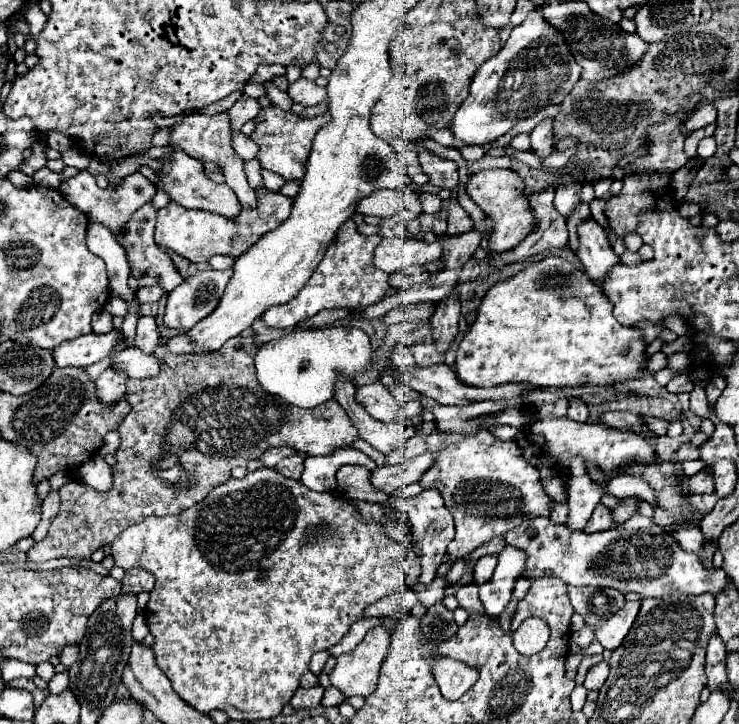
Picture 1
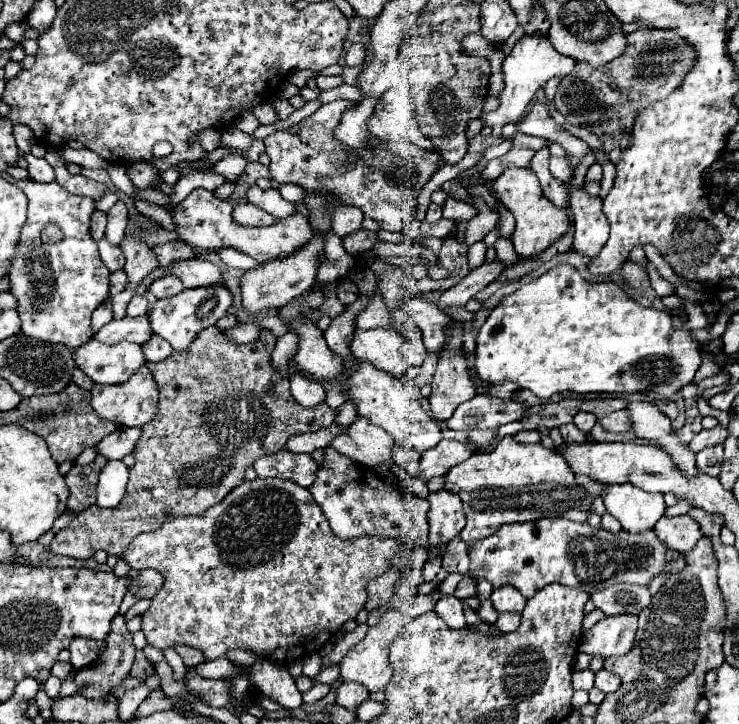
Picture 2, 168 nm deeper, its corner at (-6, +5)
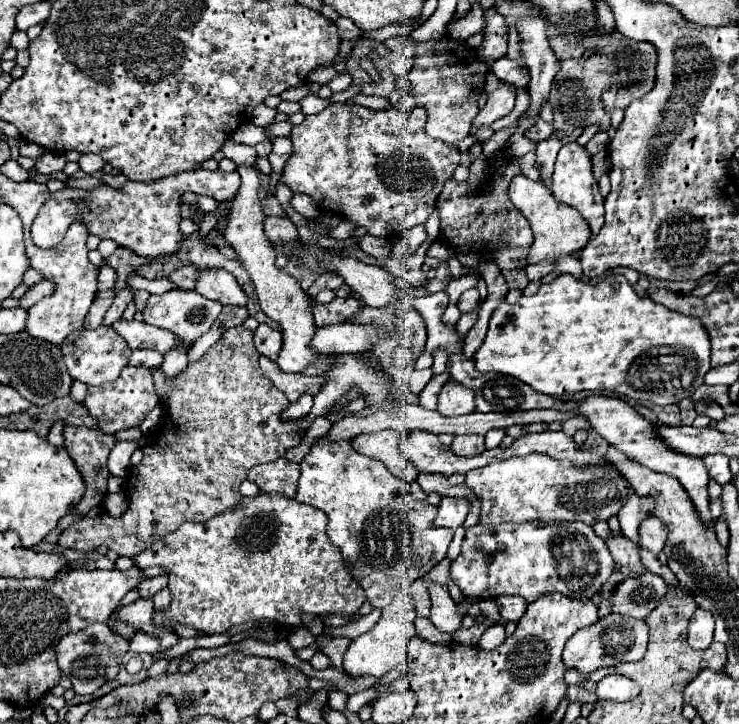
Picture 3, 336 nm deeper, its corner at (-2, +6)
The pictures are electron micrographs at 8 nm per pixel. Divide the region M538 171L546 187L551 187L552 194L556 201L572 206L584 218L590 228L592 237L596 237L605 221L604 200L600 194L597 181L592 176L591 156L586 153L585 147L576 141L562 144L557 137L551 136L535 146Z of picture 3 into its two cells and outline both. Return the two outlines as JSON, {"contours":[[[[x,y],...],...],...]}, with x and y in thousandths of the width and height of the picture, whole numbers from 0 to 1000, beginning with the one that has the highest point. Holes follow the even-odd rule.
{"contours":[[[[750,188],[732,193],[732,196],[728,196],[727,202],[724,202],[724,225],[728,227],[727,235],[731,238],[731,243],[733,246],[732,251],[735,251],[739,258],[746,256],[750,227],[752,224],[755,210],[760,202],[760,196]]],[[[779,195],[763,199],[752,217],[744,258],[752,278],[778,287],[796,308],[801,327],[806,327],[819,305],[819,272],[812,268],[809,253],[801,243],[801,228],[800,215],[793,211],[792,203]]]]}

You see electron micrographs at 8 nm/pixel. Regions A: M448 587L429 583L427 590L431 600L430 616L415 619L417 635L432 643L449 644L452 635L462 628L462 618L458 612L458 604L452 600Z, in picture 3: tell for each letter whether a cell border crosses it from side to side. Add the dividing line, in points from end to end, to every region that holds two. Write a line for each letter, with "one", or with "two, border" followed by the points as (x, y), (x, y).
A: two, border (427, 618), (441, 631), (452, 634)

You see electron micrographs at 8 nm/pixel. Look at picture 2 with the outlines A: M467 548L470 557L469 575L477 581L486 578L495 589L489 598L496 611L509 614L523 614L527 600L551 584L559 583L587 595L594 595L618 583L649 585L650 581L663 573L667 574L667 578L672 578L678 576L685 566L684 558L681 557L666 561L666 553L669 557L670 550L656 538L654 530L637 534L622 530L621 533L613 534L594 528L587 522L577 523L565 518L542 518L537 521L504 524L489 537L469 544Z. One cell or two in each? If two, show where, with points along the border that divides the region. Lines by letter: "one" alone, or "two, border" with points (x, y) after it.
A: two, border (495, 589), (500, 585), (508, 583), (526, 600)

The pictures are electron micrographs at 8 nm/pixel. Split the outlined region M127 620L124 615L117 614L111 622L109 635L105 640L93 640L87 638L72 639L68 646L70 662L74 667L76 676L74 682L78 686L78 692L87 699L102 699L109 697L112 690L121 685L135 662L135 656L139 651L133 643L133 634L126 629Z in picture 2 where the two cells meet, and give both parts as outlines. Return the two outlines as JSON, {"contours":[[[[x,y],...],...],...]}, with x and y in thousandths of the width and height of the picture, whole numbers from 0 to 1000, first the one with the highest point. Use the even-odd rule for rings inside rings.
{"contours":[[[[158,848],[150,859],[150,867],[147,877],[142,880],[142,890],[145,898],[138,898],[134,910],[129,916],[116,924],[103,928],[100,942],[106,948],[106,956],[111,963],[118,965],[138,965],[147,963],[152,959],[152,953],[164,946],[171,935],[175,934],[176,925],[183,914],[183,906],[188,899],[180,888],[180,876],[171,869],[172,856],[168,849]]],[[[118,881],[97,883],[91,896],[95,901],[95,914],[100,927],[110,927],[129,916],[134,910],[138,898],[145,898],[139,884],[126,884]]]]}

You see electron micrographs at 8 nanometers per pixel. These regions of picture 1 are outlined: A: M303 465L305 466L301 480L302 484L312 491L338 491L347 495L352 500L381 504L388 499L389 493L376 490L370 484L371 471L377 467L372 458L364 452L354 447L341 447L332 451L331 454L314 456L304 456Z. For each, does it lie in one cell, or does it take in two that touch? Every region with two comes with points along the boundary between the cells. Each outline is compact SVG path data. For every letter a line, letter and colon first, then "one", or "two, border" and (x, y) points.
A: two, border (371, 470), (359, 464), (347, 463), (342, 465), (335, 472), (337, 490)

